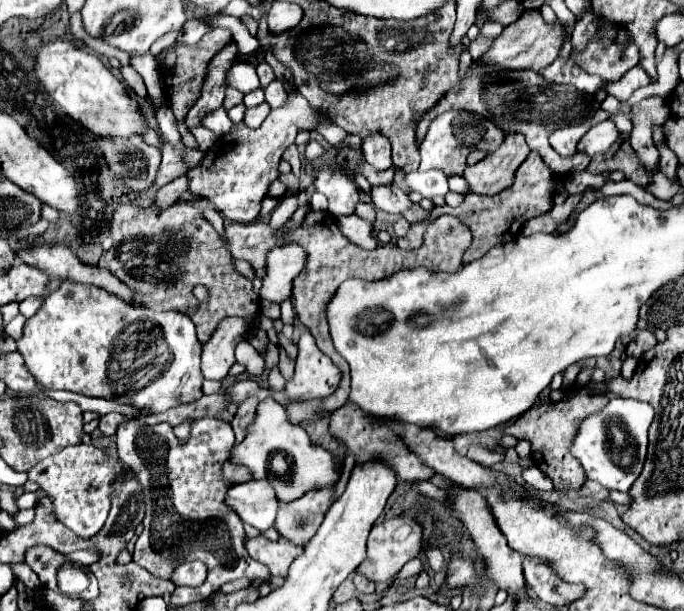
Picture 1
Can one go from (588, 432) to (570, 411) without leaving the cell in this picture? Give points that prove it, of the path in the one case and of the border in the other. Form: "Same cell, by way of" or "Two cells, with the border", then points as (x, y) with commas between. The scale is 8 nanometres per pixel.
Two cells, with the border (585, 472), (581, 462), (571, 451), (574, 438), (577, 436), (580, 424), (591, 415), (594, 415), (594, 412), (602, 411), (609, 404), (611, 398)

